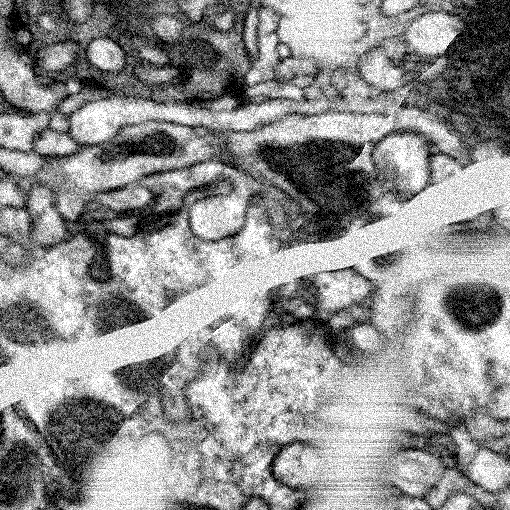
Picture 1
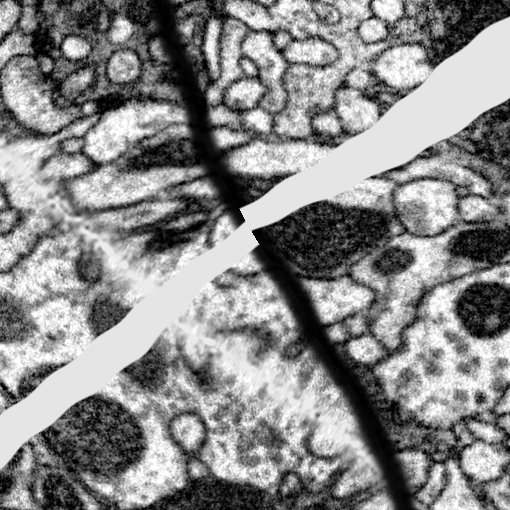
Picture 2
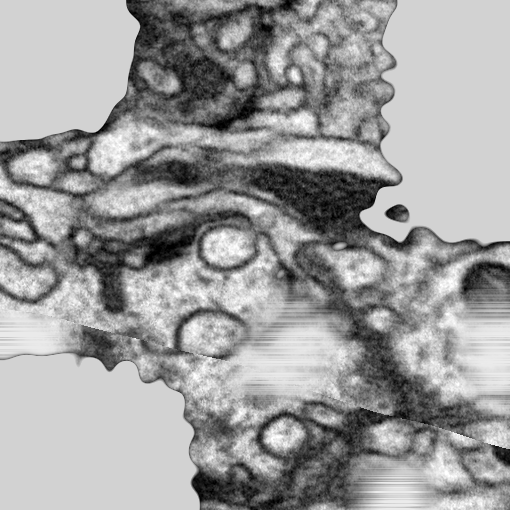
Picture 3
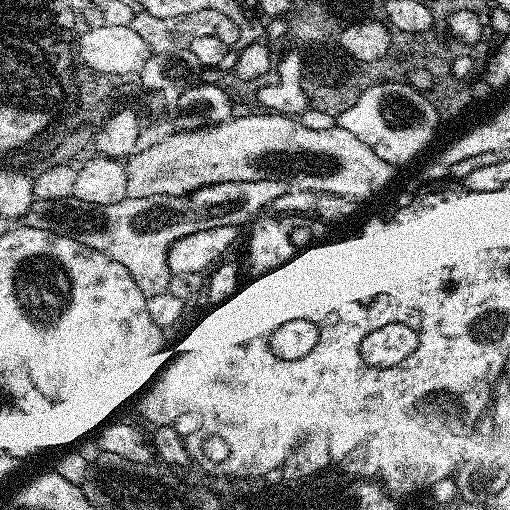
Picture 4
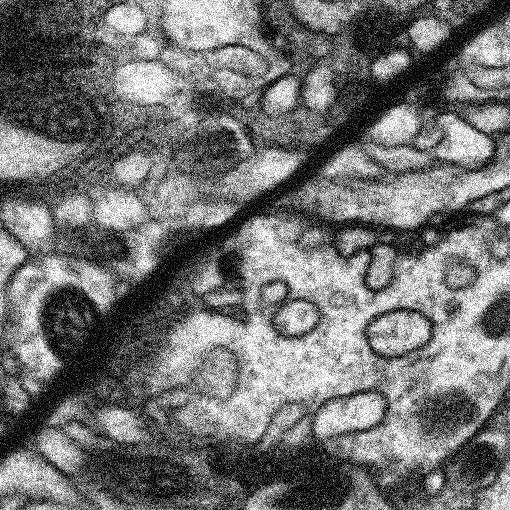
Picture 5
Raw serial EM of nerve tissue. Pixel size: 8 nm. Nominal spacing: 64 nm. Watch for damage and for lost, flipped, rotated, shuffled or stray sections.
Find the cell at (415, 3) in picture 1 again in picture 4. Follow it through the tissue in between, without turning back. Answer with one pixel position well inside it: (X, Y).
(119, 15)

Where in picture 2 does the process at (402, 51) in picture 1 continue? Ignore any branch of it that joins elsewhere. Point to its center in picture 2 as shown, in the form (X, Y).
(359, 78)

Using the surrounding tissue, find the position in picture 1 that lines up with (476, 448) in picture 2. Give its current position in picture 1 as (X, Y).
(477, 457)

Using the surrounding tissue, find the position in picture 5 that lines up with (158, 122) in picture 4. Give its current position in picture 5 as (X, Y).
(174, 150)

